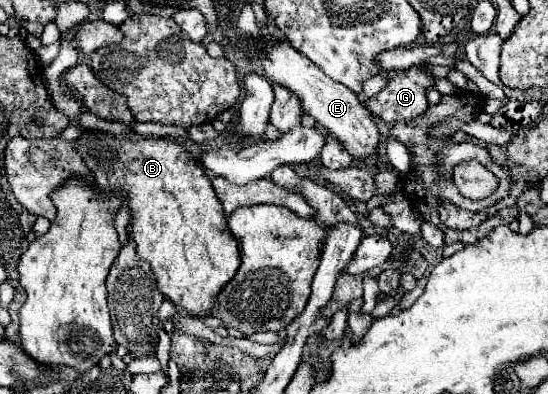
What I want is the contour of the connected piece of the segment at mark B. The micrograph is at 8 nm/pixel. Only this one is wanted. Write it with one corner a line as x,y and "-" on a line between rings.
82,131
78,139
78,153
94,175
96,185
104,193
116,193
120,197
130,197
132,209
132,229
130,237
136,243
138,255
152,265
156,283
164,297
168,297
186,315
206,317
216,305
218,293
230,283
240,267
238,241
228,231
228,219
222,211
222,203
216,197
206,171
188,155
188,151
168,139
116,139
112,135

